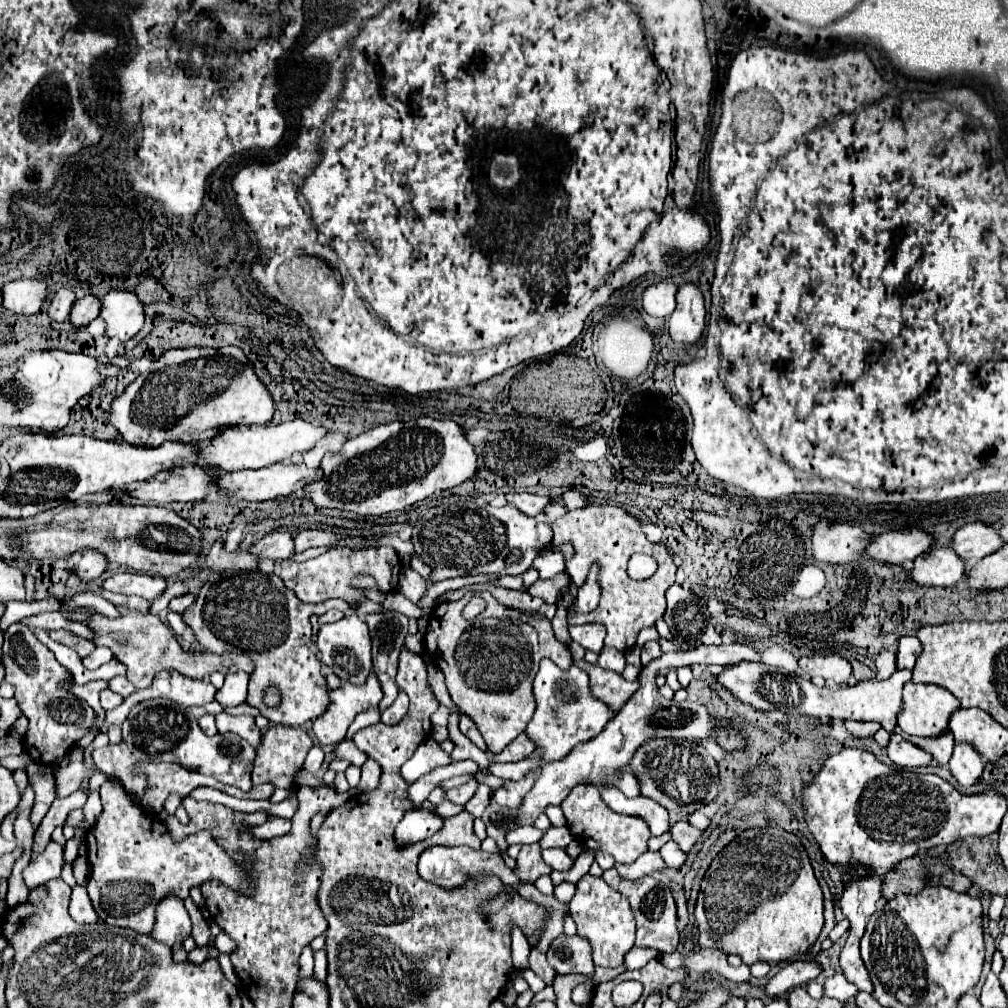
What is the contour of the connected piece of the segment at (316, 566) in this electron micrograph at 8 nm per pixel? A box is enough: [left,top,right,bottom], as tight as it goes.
[274,546,400,604]

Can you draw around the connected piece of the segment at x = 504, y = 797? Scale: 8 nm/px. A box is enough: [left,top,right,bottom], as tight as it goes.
[494,774,534,810]

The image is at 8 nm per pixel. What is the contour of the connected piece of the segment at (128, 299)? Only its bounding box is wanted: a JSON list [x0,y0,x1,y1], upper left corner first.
[100,290,144,342]

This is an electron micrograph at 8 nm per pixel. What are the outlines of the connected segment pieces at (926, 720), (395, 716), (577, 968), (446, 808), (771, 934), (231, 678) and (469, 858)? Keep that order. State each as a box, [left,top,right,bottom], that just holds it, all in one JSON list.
[[898,682,958,736],[382,690,408,724],[548,934,594,974],[434,800,464,818],[694,826,824,964],[216,672,250,706],[418,846,518,888]]

